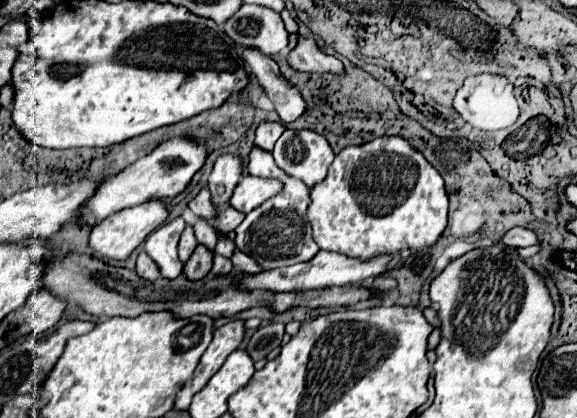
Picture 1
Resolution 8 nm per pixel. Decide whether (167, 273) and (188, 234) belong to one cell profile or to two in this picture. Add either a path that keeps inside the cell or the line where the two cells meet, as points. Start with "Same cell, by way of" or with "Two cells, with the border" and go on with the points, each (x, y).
Two cells, with the border (185, 264), (179, 258), (177, 248), (182, 231), (184, 230), (184, 227), (187, 225)

